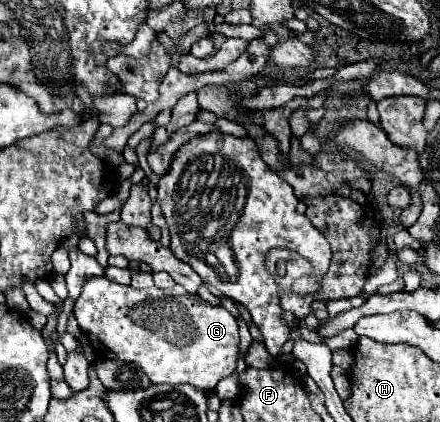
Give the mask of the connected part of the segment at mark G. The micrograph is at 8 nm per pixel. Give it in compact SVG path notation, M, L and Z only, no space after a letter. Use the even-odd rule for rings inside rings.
M105 276L87 278L73 314L97 358L133 362L143 368L153 384L191 384L211 392L221 378L233 374L237 368L239 328L235 316L221 306L203 302L197 294L189 294L183 286L175 286L173 290L161 290L155 286L151 290L137 290L111 282Z

